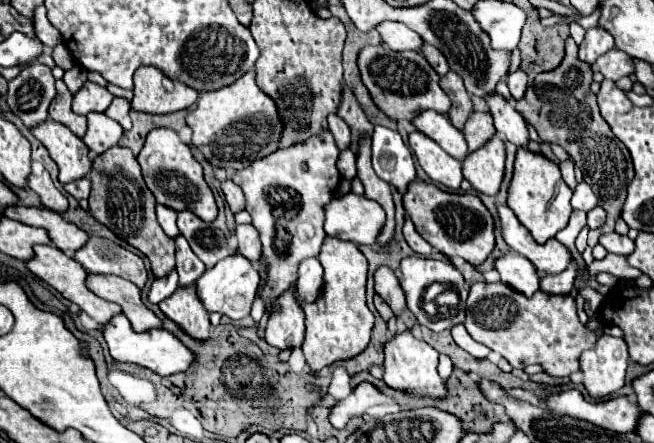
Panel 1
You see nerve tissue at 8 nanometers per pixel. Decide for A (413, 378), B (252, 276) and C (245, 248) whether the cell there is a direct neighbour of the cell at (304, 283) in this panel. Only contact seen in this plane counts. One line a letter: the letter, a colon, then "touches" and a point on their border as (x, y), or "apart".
A: apart
B: apart
C: apart

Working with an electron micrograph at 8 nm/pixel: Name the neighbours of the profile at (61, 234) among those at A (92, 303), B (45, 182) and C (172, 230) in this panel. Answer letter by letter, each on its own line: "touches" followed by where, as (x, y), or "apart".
A: touches (59, 249)
B: touches (52, 210)
C: apart

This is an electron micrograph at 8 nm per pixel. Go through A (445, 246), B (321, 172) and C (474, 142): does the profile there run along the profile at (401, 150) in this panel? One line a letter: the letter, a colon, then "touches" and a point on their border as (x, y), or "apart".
A: touches (407, 185)
B: apart
C: apart

